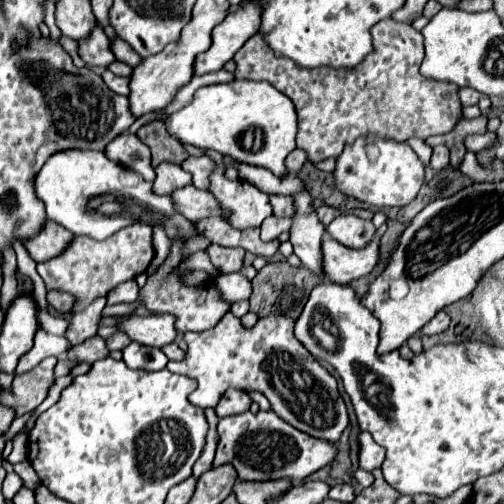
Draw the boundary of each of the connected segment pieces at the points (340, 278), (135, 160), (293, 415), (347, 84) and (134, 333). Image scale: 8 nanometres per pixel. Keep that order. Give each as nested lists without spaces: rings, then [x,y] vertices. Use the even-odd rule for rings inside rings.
[[[322,238],[322,274],[336,284],[348,284],[372,272],[378,260],[378,242],[370,242],[360,250],[352,250],[332,240]]]
[[[130,132],[120,134],[116,140],[112,140],[106,146],[104,154],[108,158],[112,158],[114,162],[120,162],[122,166],[136,170],[144,180],[152,182],[154,170],[150,166],[150,150],[148,150],[148,146],[144,146],[140,142],[140,138],[136,134],[130,134]]]
[[[224,314],[222,320],[206,332],[186,332],[188,350],[184,360],[168,362],[168,370],[184,374],[198,382],[198,388],[188,396],[194,406],[212,408],[228,388],[260,390],[274,412],[300,432],[320,440],[336,442],[348,426],[346,404],[338,392],[336,380],[324,370],[310,352],[294,336],[294,320],[286,316],[266,316],[250,330],[242,328],[234,314]]]
[[[386,18],[372,26],[374,50],[352,70],[302,68],[290,58],[276,56],[264,42],[262,34],[254,34],[236,54],[236,80],[266,80],[276,90],[286,94],[298,114],[296,146],[308,152],[310,162],[322,162],[342,154],[346,140],[354,142],[358,136],[378,134],[396,138],[400,142],[416,136],[428,138],[432,134],[446,134],[462,116],[458,100],[458,86],[448,82],[434,82],[418,72],[424,60],[422,34],[410,24]]]
[[[156,314],[156,316],[122,316],[116,322],[116,328],[132,342],[140,342],[144,346],[160,348],[176,340],[178,332],[174,328],[174,318],[170,314]]]

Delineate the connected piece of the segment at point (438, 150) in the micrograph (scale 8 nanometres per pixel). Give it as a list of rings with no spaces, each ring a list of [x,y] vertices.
[[[436,146],[430,158],[430,168],[434,170],[442,170],[448,166],[448,148],[446,146]]]

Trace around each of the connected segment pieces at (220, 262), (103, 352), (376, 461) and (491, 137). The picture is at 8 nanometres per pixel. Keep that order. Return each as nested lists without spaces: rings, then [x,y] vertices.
[[[212,244],[208,248],[208,256],[212,258],[212,264],[220,272],[240,272],[242,260],[244,260],[244,250],[242,248],[224,248],[218,244]]]
[[[92,336],[86,342],[82,342],[76,348],[72,348],[68,352],[68,356],[72,360],[78,360],[78,362],[96,362],[96,360],[102,360],[102,358],[108,356],[108,348],[104,346],[104,338]]]
[[[368,432],[358,434],[358,466],[362,470],[372,472],[374,468],[380,468],[384,462],[384,448],[380,448]]]
[[[494,132],[468,136],[464,140],[465,147],[470,152],[478,152],[488,146],[492,146],[494,142],[496,142],[496,134]]]

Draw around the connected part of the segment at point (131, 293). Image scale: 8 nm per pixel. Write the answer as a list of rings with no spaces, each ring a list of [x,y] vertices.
[[[126,282],[124,286],[118,286],[112,294],[108,294],[108,304],[122,304],[122,302],[130,304],[130,302],[136,302],[136,296],[138,296],[136,282]]]

